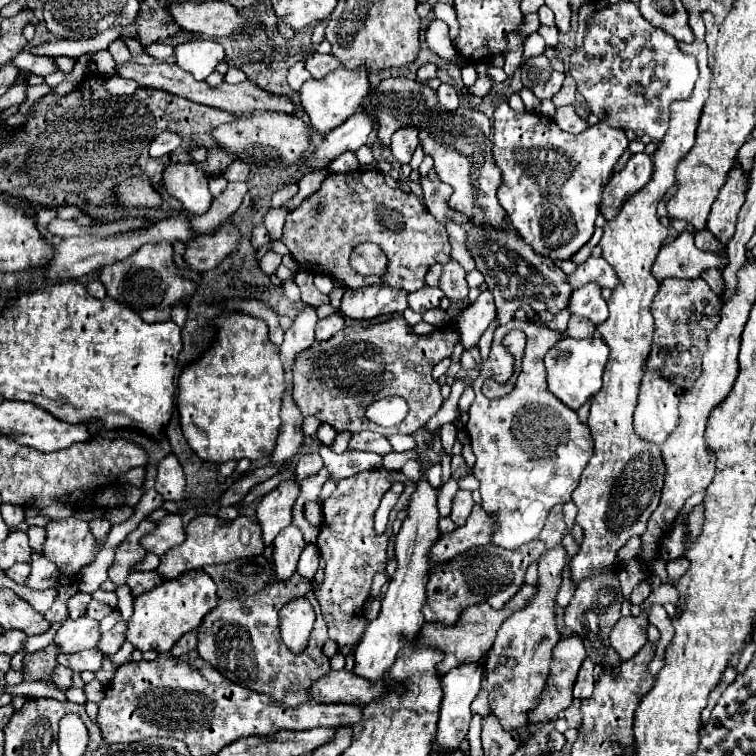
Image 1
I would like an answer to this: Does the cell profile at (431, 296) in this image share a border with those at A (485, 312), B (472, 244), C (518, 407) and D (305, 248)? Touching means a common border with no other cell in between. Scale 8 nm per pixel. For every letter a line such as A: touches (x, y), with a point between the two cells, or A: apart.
A: apart
B: apart
C: apart
D: touches (417, 290)

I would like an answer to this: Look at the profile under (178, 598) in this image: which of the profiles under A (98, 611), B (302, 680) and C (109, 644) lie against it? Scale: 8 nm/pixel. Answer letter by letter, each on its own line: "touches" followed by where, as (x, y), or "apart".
A: apart
B: touches (207, 613)
C: touches (124, 631)

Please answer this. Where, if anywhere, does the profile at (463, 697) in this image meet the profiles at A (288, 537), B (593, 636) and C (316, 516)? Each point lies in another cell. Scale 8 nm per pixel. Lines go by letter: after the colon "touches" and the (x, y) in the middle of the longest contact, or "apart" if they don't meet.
A: apart
B: apart
C: apart

